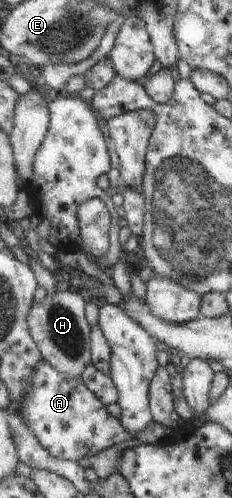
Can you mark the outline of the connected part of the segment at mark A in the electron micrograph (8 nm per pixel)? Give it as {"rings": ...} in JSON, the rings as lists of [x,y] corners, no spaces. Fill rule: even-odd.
{"rings":[[[45,360],[34,368],[32,374],[29,377],[34,388],[20,401],[20,411],[41,444],[57,458],[72,461],[91,458],[115,444],[138,438],[143,444],[157,445],[176,428],[153,422],[138,433],[129,432],[119,418],[113,418],[107,412],[105,403],[89,390],[83,380],[65,377]]]}

